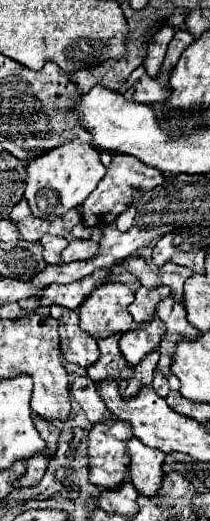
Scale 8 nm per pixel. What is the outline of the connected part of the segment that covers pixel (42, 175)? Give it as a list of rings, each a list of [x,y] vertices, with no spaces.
[[[71,140],[65,146],[53,148],[47,154],[33,158],[27,166],[25,200],[33,216],[43,220],[55,220],[67,210],[77,208],[95,190],[99,180],[105,176],[105,166],[99,160],[99,150],[83,140]]]

